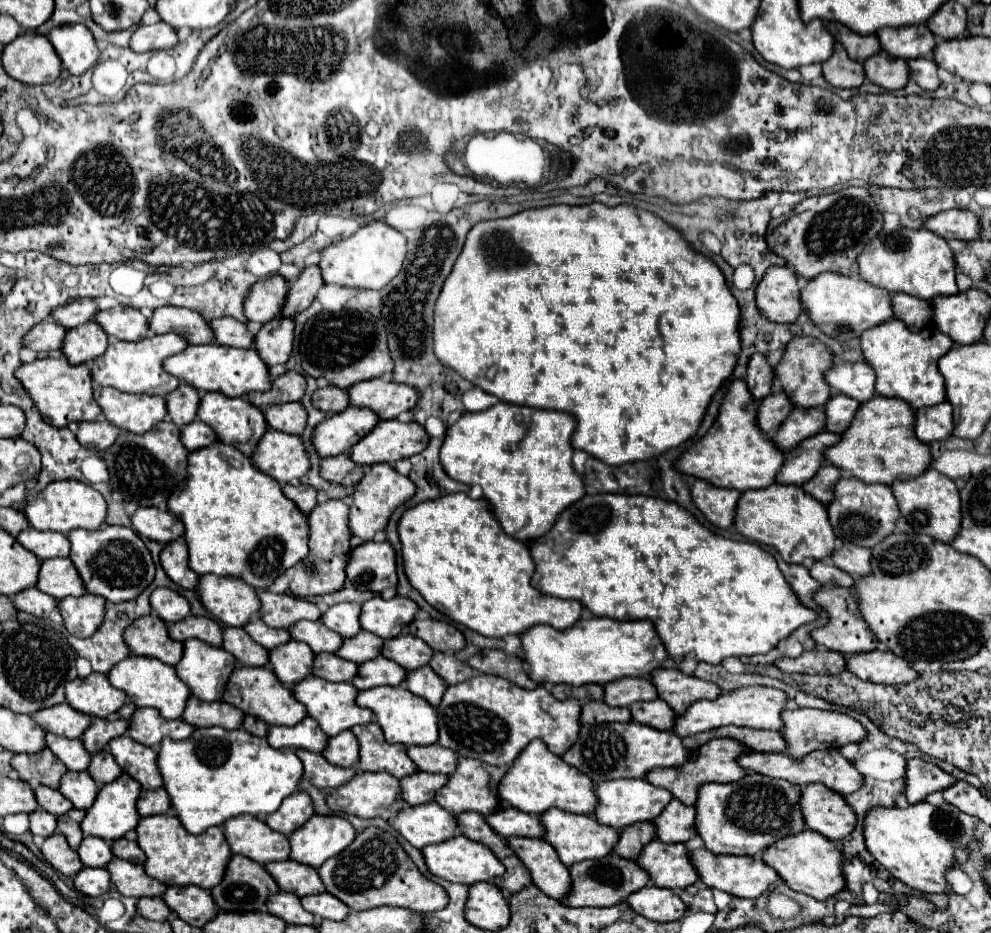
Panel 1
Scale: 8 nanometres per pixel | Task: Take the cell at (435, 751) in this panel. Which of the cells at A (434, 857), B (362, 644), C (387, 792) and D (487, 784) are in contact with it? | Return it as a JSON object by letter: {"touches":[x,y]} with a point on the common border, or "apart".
{"A":"apart","B":"apart","C":"apart","D":{"touches":[455,767]}}

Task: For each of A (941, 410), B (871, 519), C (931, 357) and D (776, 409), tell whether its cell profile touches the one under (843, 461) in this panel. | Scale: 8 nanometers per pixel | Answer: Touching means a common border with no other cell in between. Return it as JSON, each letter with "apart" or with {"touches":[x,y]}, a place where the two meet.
{"A":{"touches":[913,431]},"B":{"touches":[865,481]},"C":{"touches":[896,398]},"D":"apart"}

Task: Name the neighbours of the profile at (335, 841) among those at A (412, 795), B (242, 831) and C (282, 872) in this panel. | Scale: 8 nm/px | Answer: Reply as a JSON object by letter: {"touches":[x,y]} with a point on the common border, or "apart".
{"A":"apart","B":{"touches":[289,847]},"C":{"touches":[303,863]}}

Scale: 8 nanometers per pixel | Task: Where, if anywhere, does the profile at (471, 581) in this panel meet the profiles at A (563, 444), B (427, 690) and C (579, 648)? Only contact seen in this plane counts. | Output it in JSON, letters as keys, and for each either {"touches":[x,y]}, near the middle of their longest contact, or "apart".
{"A":{"touches":[499,523]},"B":"apart","C":{"touches":[551,626]}}

